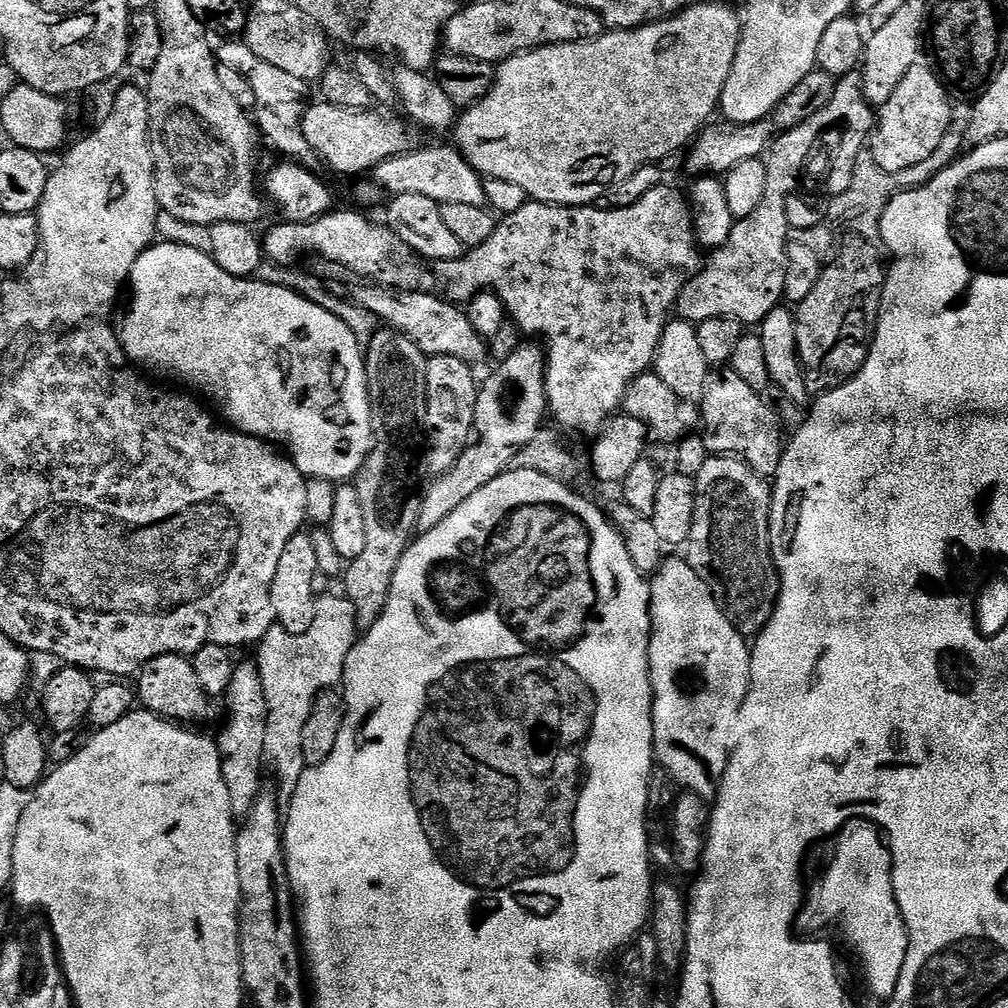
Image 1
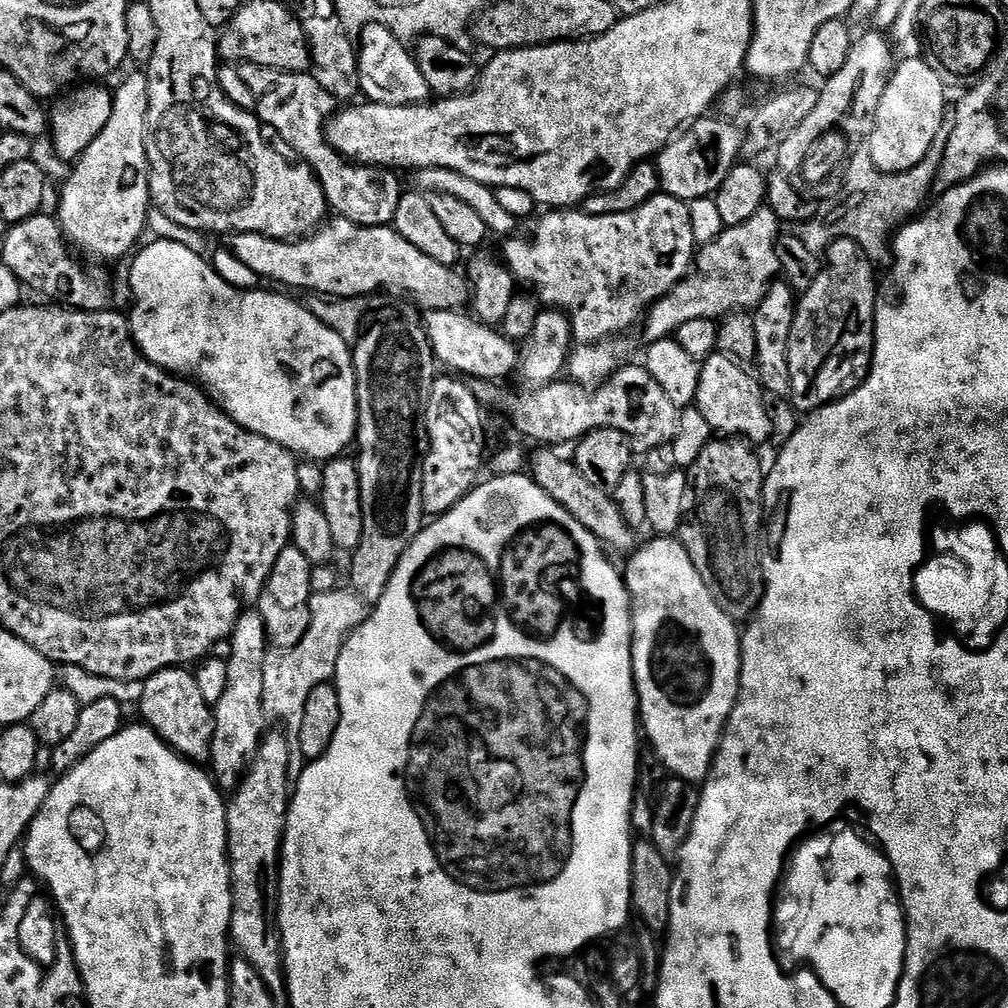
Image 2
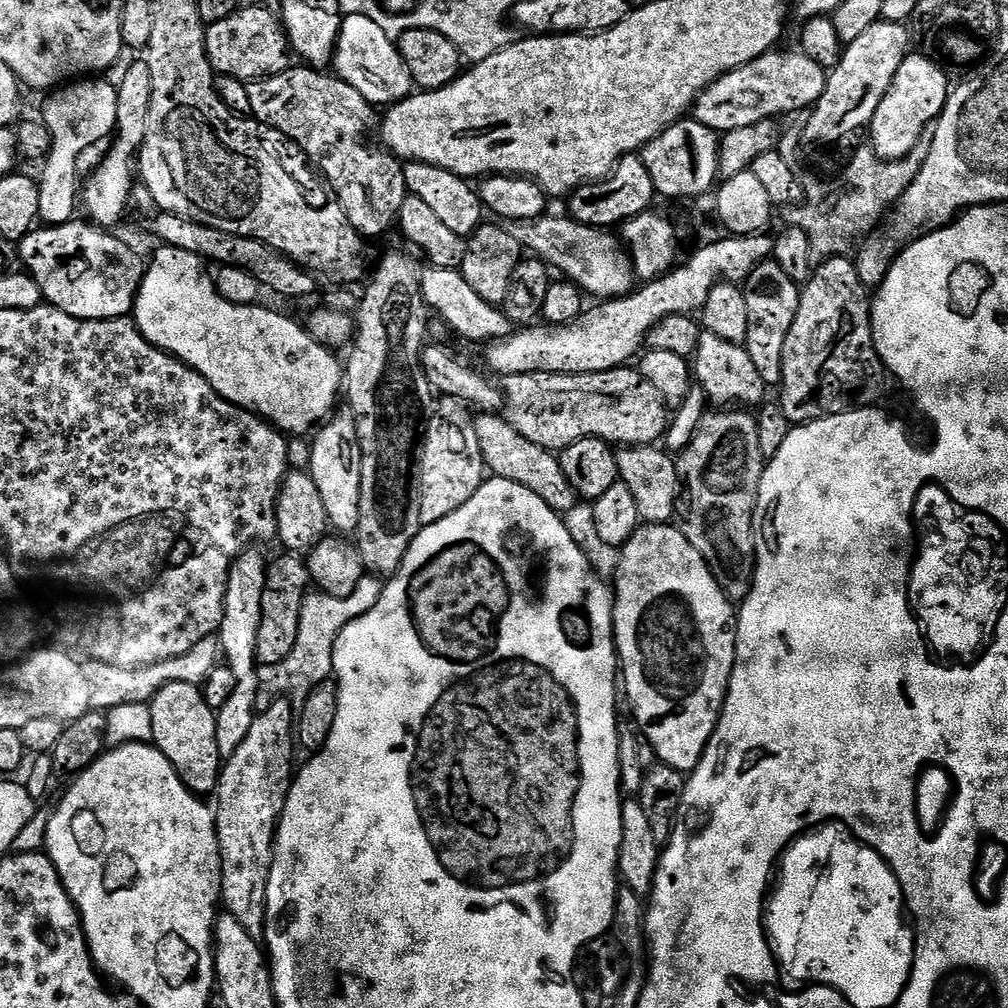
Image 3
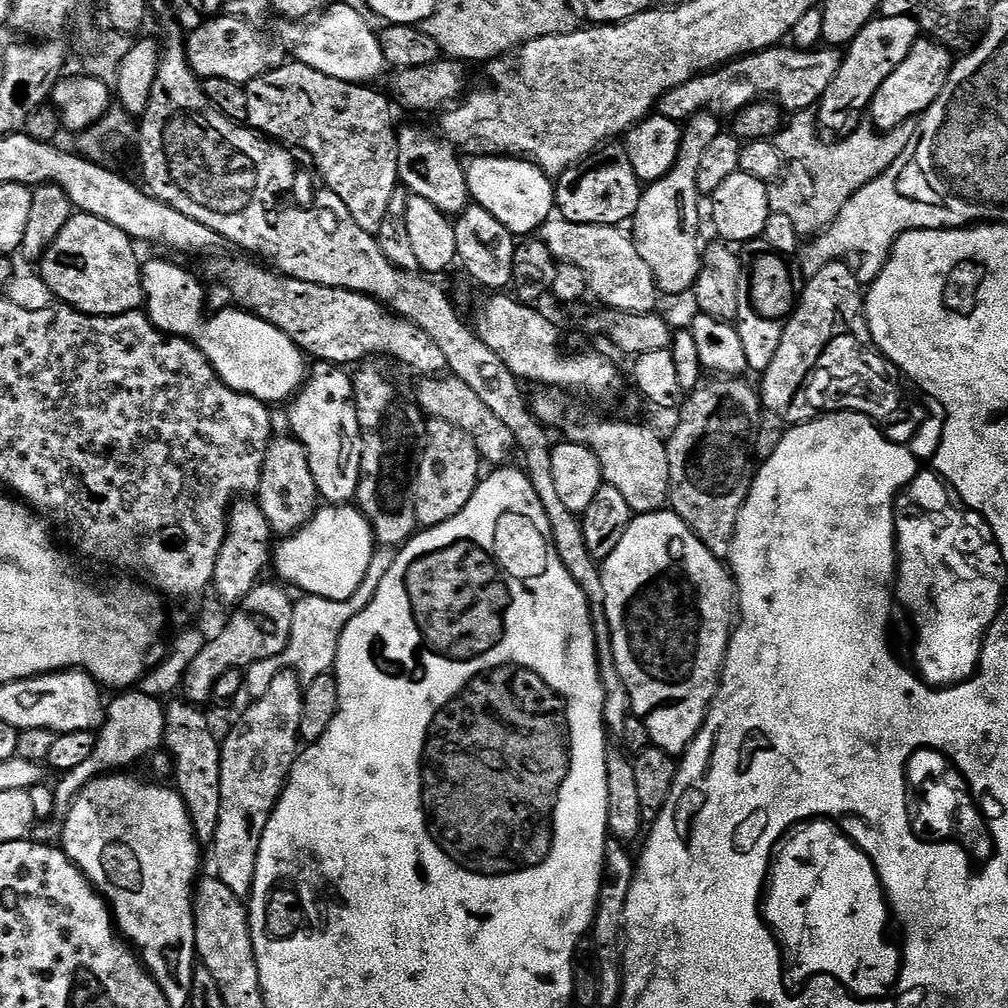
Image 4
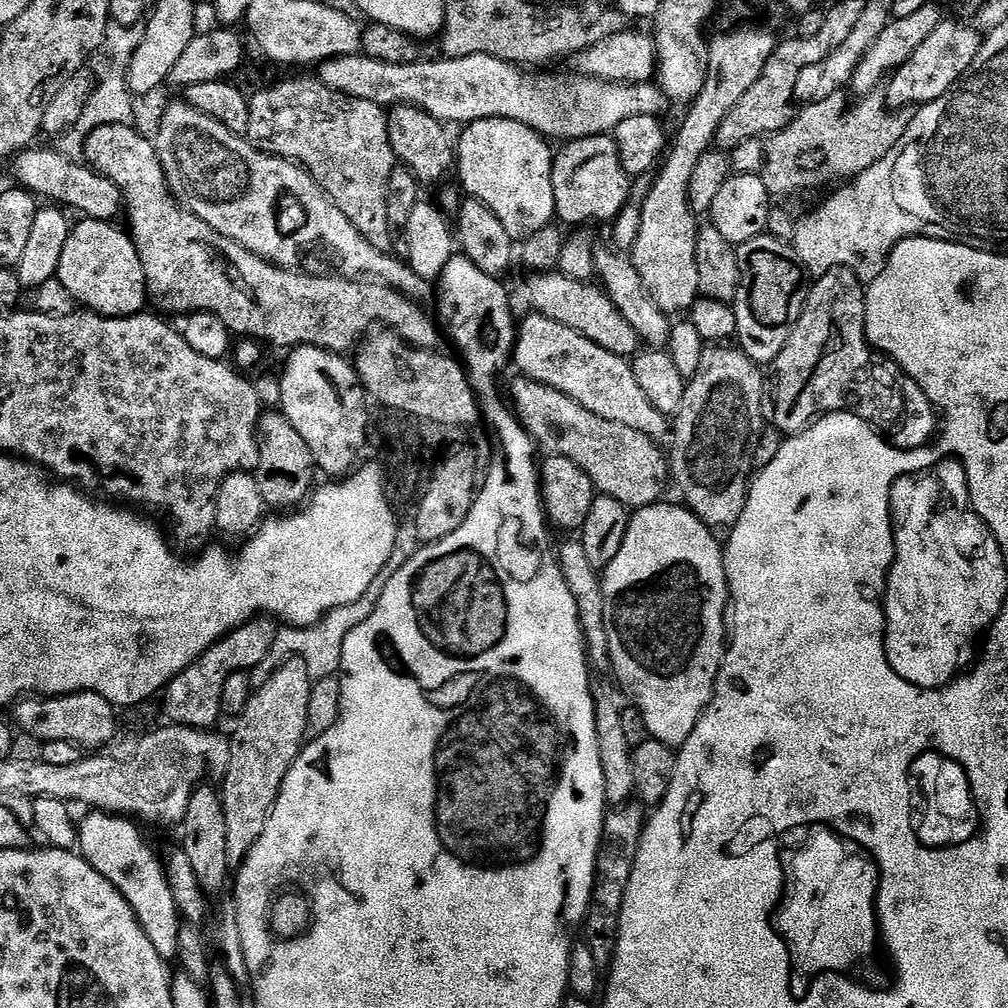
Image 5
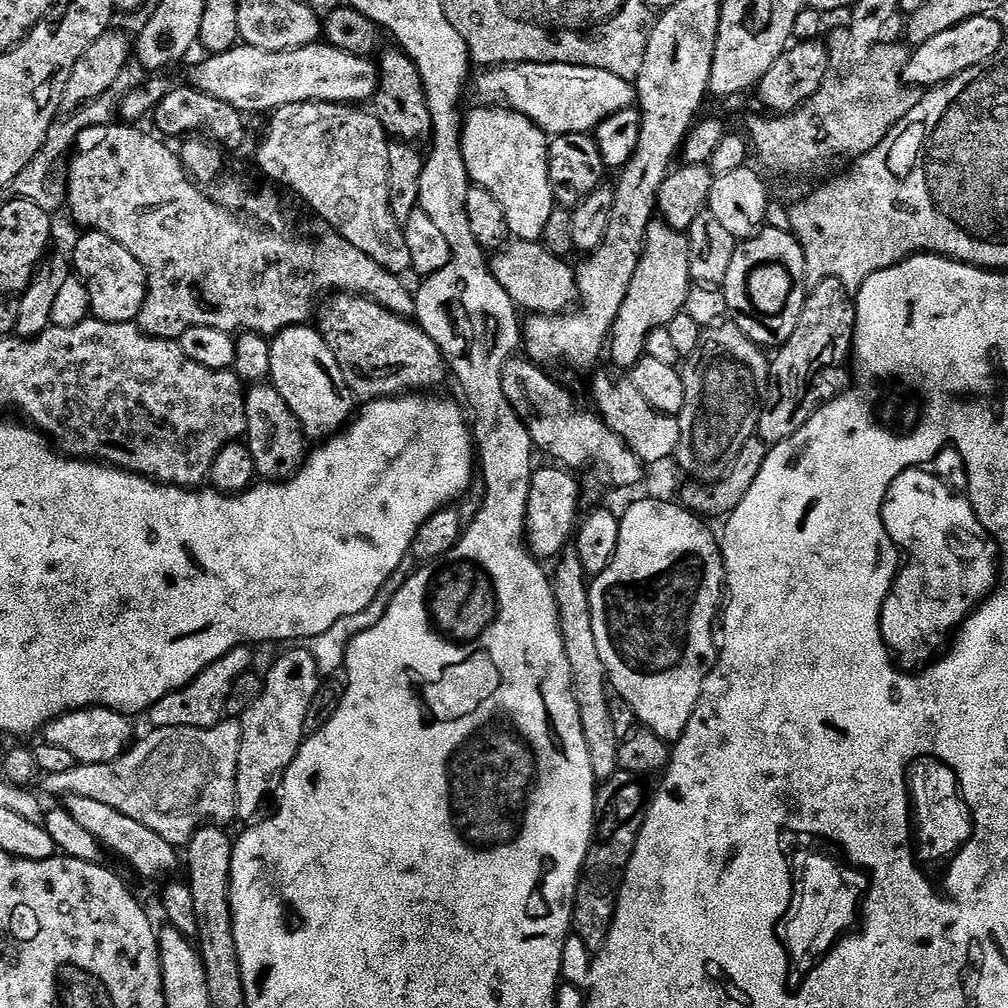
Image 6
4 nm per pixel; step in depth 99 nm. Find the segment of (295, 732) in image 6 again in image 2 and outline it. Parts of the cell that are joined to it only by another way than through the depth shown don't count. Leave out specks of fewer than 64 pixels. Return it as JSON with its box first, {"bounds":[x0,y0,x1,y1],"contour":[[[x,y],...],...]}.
{"bounds":[228,731,292,1005],"contour":[[[269,731],[243,780],[231,793],[228,804],[228,865],[232,879],[232,921],[230,944],[266,982],[277,1005],[288,1004],[286,952],[280,943],[280,858],[286,844],[286,825],[290,807],[288,771],[292,755],[290,740],[283,731]]]}

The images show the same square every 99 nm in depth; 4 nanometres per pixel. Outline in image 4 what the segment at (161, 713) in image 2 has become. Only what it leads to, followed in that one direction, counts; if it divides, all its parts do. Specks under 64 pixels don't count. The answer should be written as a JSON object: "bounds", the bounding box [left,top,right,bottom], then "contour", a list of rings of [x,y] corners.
{"bounds":[163,698,222,846],"contour":[[[176,698],[165,707],[165,736],[163,747],[170,757],[171,765],[176,768],[176,781],[174,787],[179,792],[186,810],[190,814],[190,822],[196,831],[196,838],[201,845],[208,846],[216,839],[218,830],[218,814],[222,814],[222,766],[220,765],[220,745],[221,741],[216,740],[212,733],[212,724],[204,717],[203,707],[189,704],[183,699]]]}

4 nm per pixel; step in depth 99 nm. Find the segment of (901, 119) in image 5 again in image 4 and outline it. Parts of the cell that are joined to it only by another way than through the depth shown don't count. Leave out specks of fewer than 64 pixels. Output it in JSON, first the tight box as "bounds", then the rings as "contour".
{"bounds":[769,111,918,238],"contour":[[[806,111],[793,115],[787,121],[786,126],[780,129],[780,135],[775,137],[774,143],[778,146],[778,150],[783,154],[786,161],[787,175],[769,191],[770,206],[774,210],[786,214],[786,218],[790,218],[790,222],[794,222],[794,230],[799,232],[801,237],[812,238],[823,232],[859,191],[872,180],[879,179],[884,172],[889,171],[913,147],[918,136],[916,120],[908,120],[895,131],[883,134],[877,131],[875,127],[867,127],[857,127],[851,134],[837,139],[840,140],[837,144],[827,144],[819,136],[821,133],[818,131],[817,117],[811,111]]]}

